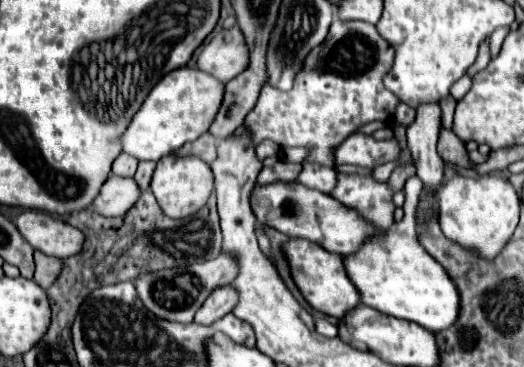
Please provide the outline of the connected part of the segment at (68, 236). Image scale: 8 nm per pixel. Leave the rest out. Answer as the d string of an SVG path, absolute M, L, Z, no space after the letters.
M26 210L16 218L16 226L36 250L42 250L48 256L70 258L78 254L84 244L84 234L78 228L52 218L46 212Z

